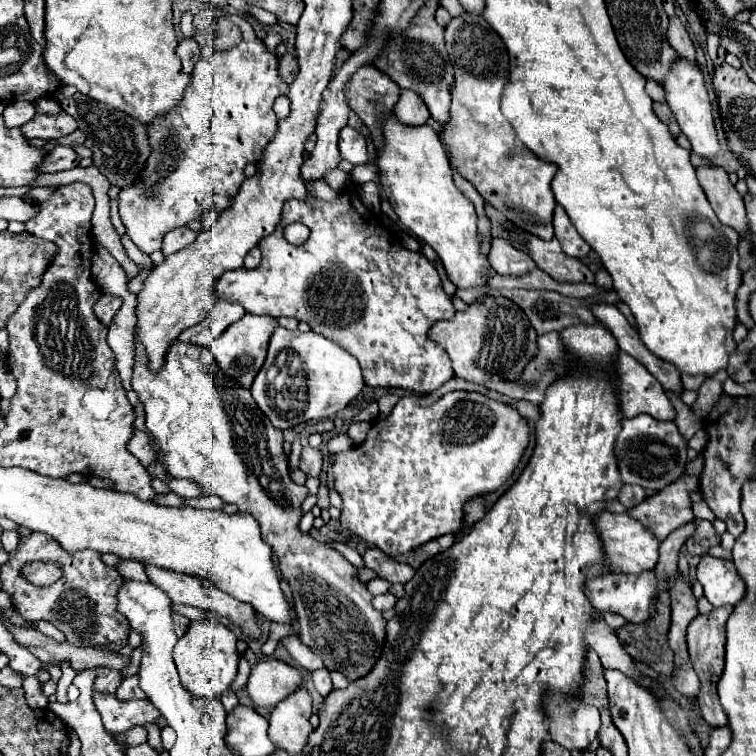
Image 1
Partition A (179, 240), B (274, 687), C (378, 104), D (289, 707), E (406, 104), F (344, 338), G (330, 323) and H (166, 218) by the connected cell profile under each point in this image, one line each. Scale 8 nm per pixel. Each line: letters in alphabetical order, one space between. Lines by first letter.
A
B
C
D
E
F G
H

